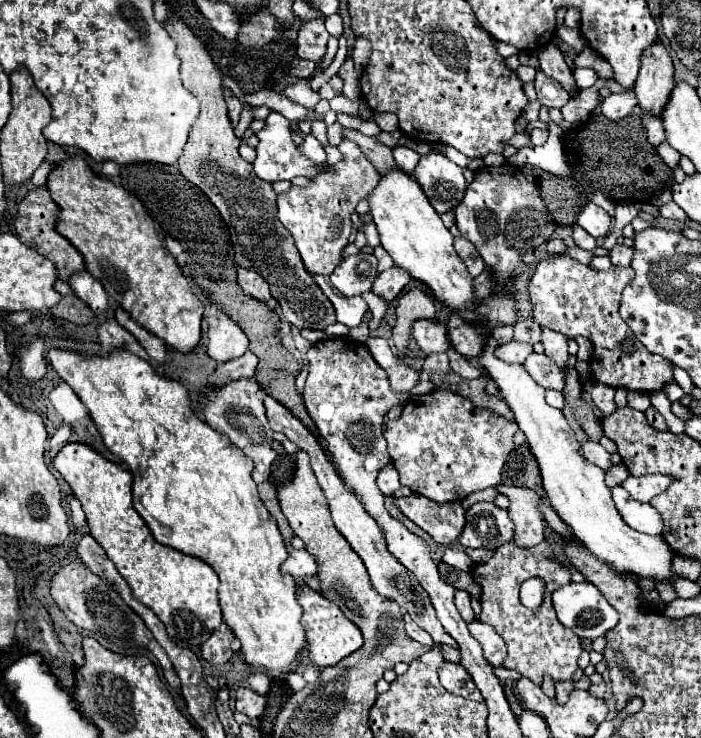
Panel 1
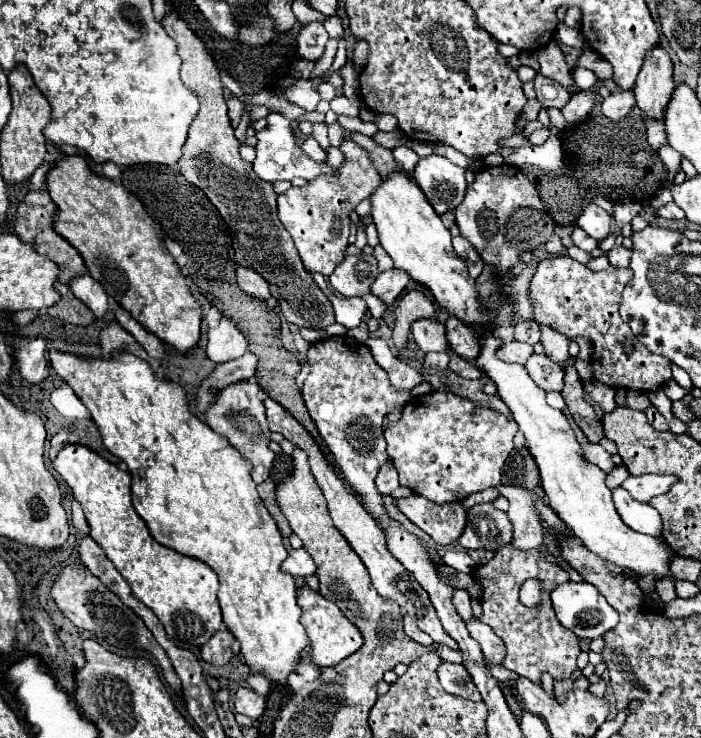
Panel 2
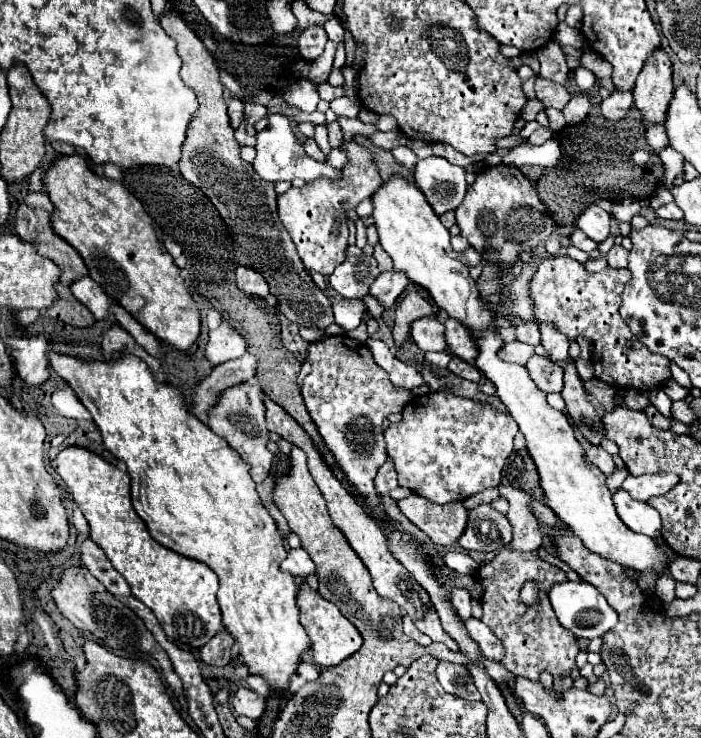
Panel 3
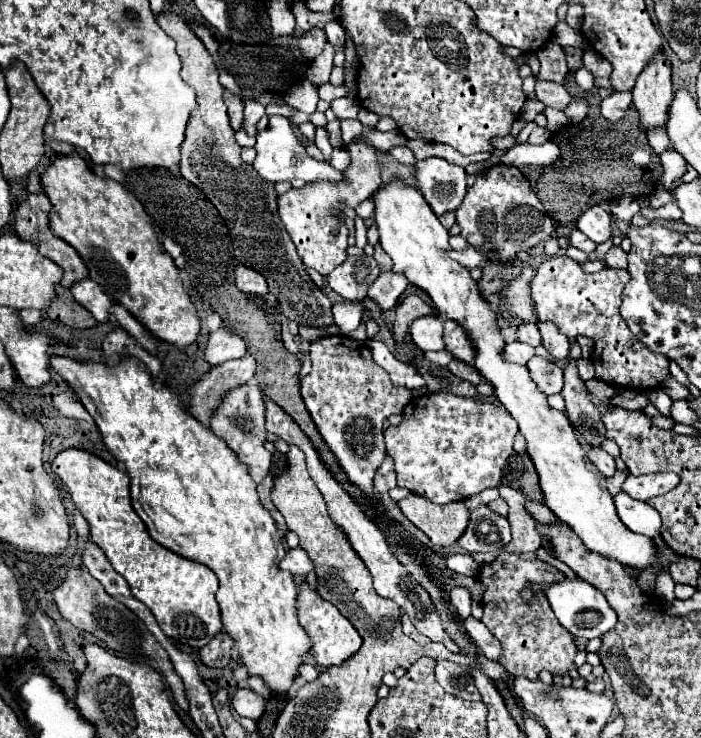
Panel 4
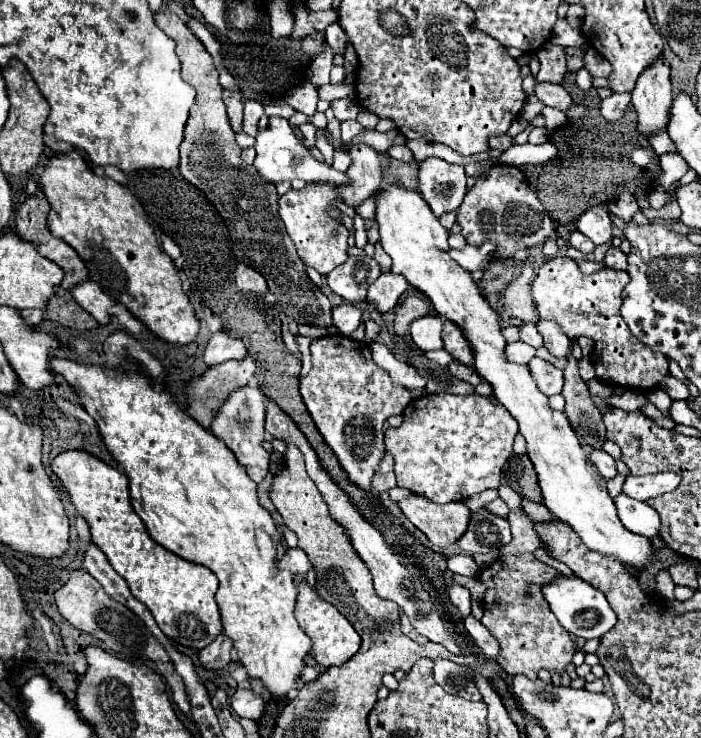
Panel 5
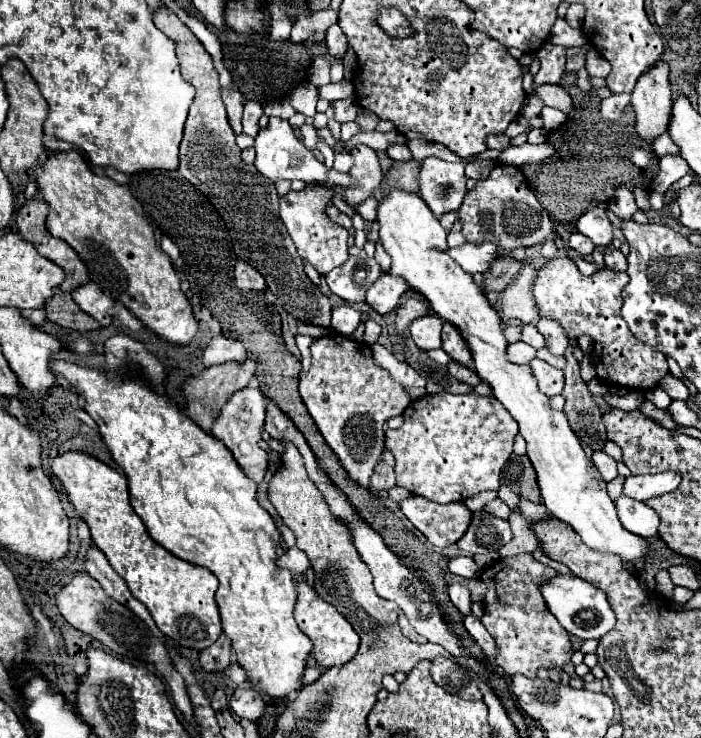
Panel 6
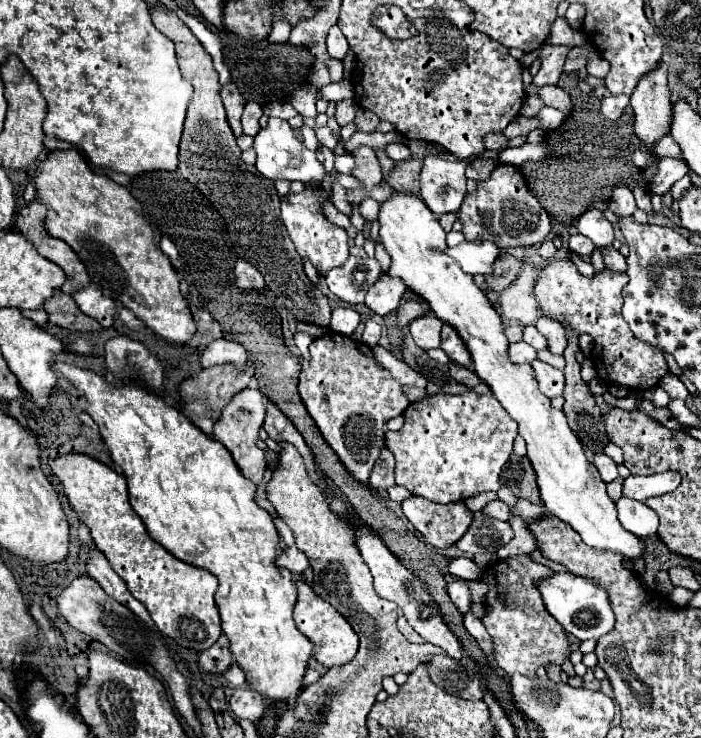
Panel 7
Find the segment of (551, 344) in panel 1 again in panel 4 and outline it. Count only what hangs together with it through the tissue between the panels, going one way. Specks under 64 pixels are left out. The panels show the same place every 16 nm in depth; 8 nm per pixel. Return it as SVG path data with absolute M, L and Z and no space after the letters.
M538 322L538 330L544 340L544 348L554 356L554 358L568 358L568 348L570 340L560 332L560 328L552 322Z

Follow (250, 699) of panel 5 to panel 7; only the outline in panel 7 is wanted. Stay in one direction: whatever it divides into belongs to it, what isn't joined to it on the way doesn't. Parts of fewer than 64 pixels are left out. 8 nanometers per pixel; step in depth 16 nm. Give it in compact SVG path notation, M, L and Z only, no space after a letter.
M238 688L228 704L236 718L246 718L250 722L256 722L264 712L264 698L250 688Z

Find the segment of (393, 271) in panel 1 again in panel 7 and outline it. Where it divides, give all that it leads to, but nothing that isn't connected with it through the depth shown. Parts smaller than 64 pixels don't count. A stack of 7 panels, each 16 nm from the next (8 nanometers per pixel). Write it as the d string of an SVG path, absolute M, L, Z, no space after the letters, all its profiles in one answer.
M382 276L374 282L374 286L368 290L366 294L366 306L378 314L378 316L388 316L390 312L394 312L400 304L400 298L404 296L406 286L402 280L398 278L390 278L390 276Z

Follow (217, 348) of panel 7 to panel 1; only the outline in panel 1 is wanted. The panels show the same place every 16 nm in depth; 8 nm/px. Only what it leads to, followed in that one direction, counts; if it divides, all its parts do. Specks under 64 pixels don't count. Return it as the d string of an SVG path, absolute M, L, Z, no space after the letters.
M218 312L218 326L208 330L206 354L216 362L228 362L242 356L246 350L248 350L246 334L230 316Z

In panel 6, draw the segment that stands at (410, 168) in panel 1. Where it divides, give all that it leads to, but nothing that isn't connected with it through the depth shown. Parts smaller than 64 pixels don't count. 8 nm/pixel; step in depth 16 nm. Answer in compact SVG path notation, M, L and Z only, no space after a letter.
M390 144L390 146L386 148L386 154L388 154L392 160L400 160L400 162L412 160L412 152L410 152L408 146L404 146L404 144Z

